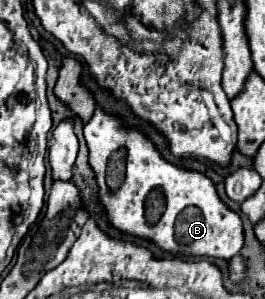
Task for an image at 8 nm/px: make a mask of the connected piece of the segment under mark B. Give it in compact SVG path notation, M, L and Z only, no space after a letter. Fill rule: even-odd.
M97 108L89 124L85 124L83 136L89 148L89 166L95 172L95 182L99 188L99 202L105 208L107 222L113 228L125 234L145 238L155 246L159 246L161 250L173 254L207 256L221 260L229 260L235 254L239 254L243 246L241 218L219 200L215 186L207 176L199 172L187 172L169 164L167 160L161 158L161 154L143 134L139 134L137 130L123 128L119 116L111 116L101 108ZM121 148L127 152L125 158L127 174L123 186L111 194L105 184L105 170L111 154ZM145 200L147 200L149 218L155 220L165 210L155 224L147 222ZM123 216L131 216L131 218L123 218Z

